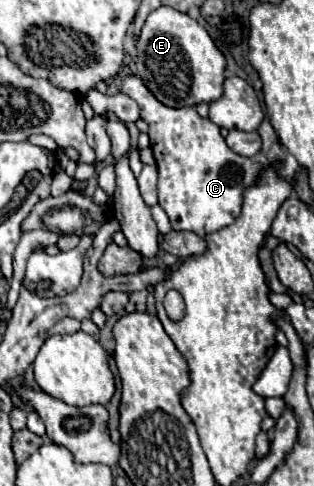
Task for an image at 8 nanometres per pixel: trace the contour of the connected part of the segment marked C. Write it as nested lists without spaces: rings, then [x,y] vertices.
[[[125,77],[121,91],[137,101],[141,119],[149,123],[149,139],[159,167],[159,205],[165,209],[175,231],[193,231],[201,237],[231,225],[241,213],[241,193],[267,165],[233,153],[219,133],[219,127],[197,115],[193,107],[171,109],[159,103],[139,77]]]

